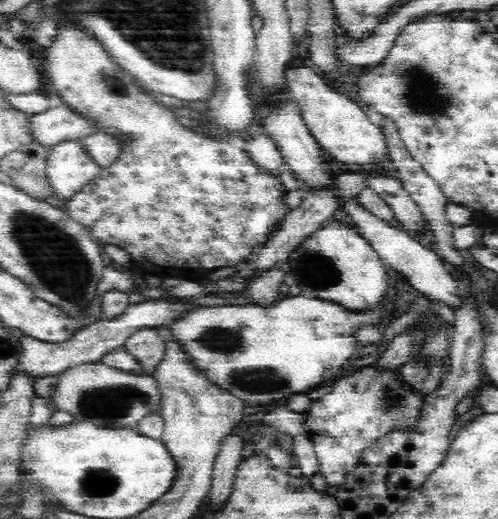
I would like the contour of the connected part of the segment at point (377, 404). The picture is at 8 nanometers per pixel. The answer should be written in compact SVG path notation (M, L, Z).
M363 366L359 373L355 372L350 376L340 378L334 384L331 392L311 401L310 410L306 415L308 423L307 435L312 439L318 471L325 476L326 483L337 486L337 483L345 477L345 473L353 469L358 454L375 437L381 437L382 434L389 433L395 425L409 425L409 421L413 421L413 417L417 415L417 407L421 405L423 399L423 396L413 394L403 384L399 384L395 380L395 372L377 372L375 369L369 368L369 366Z

